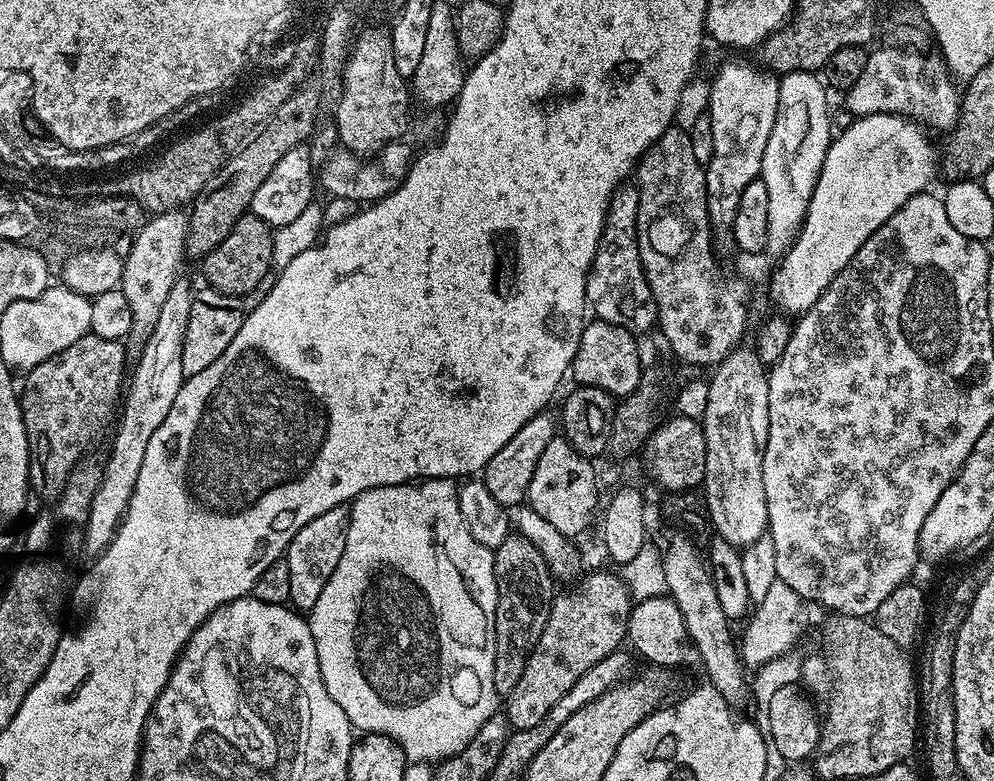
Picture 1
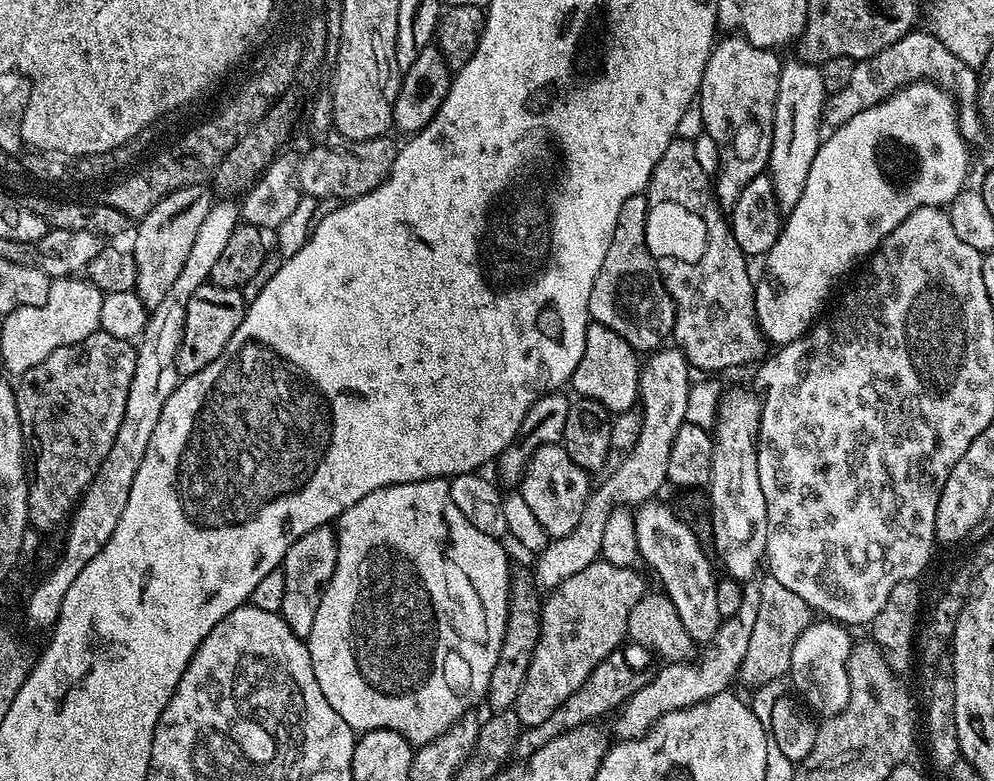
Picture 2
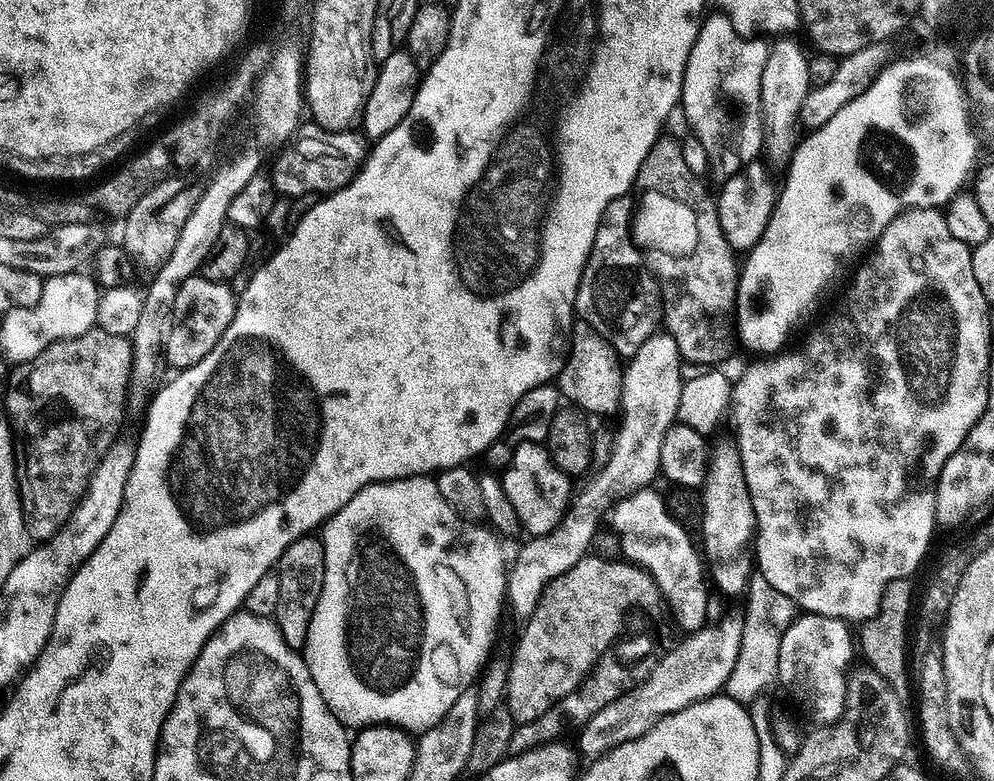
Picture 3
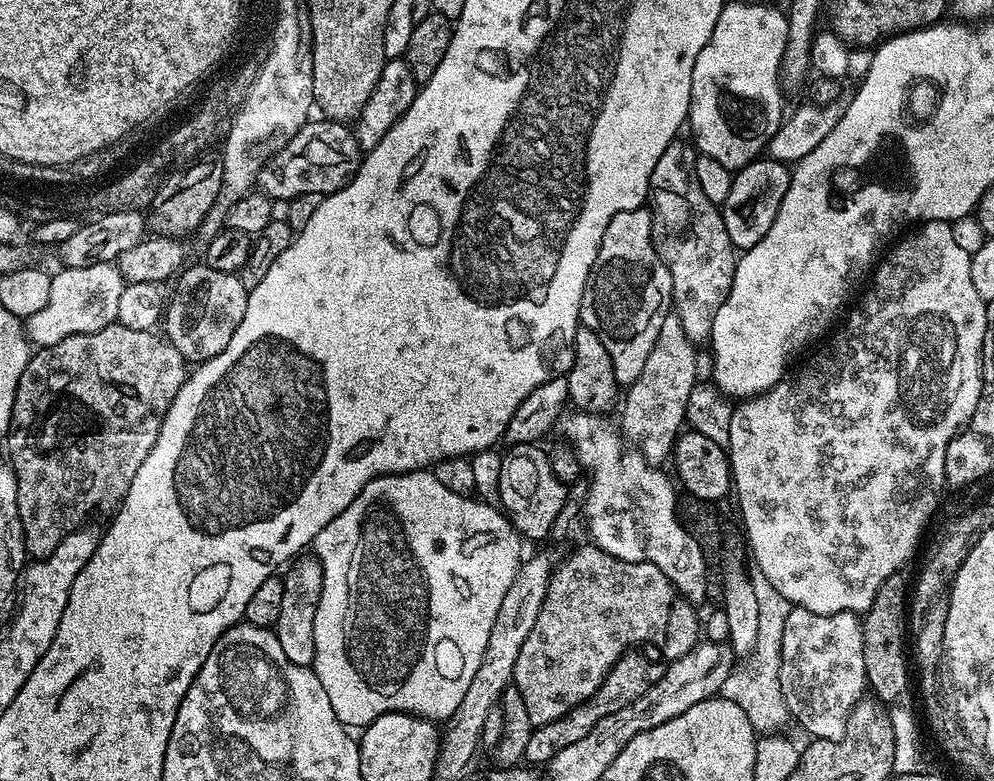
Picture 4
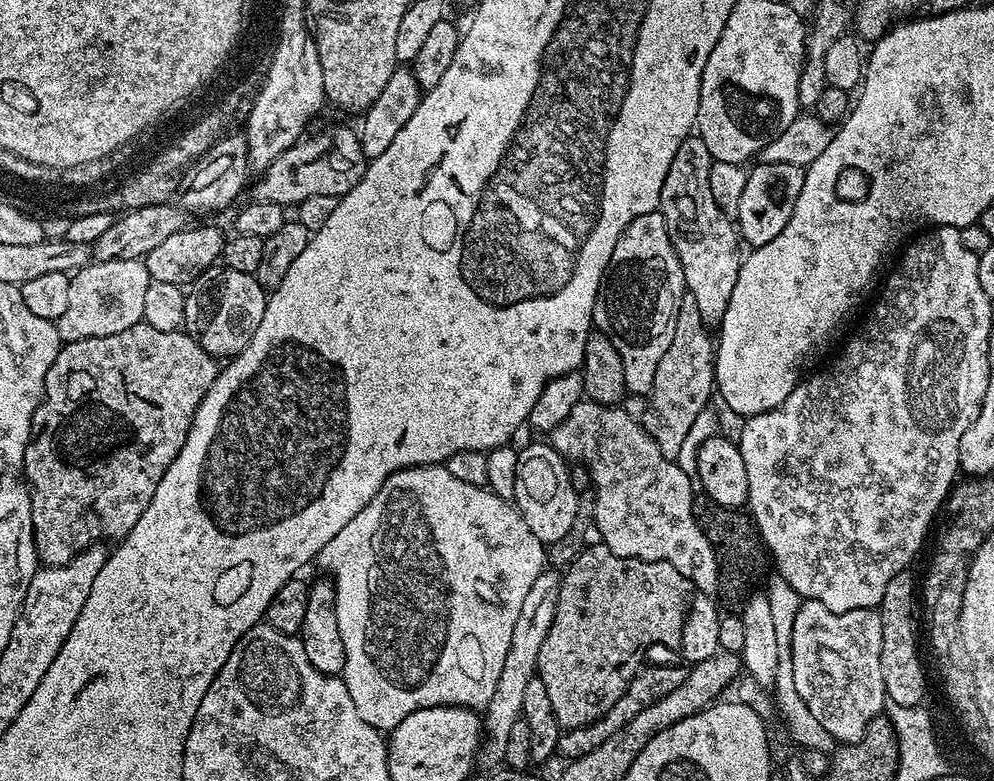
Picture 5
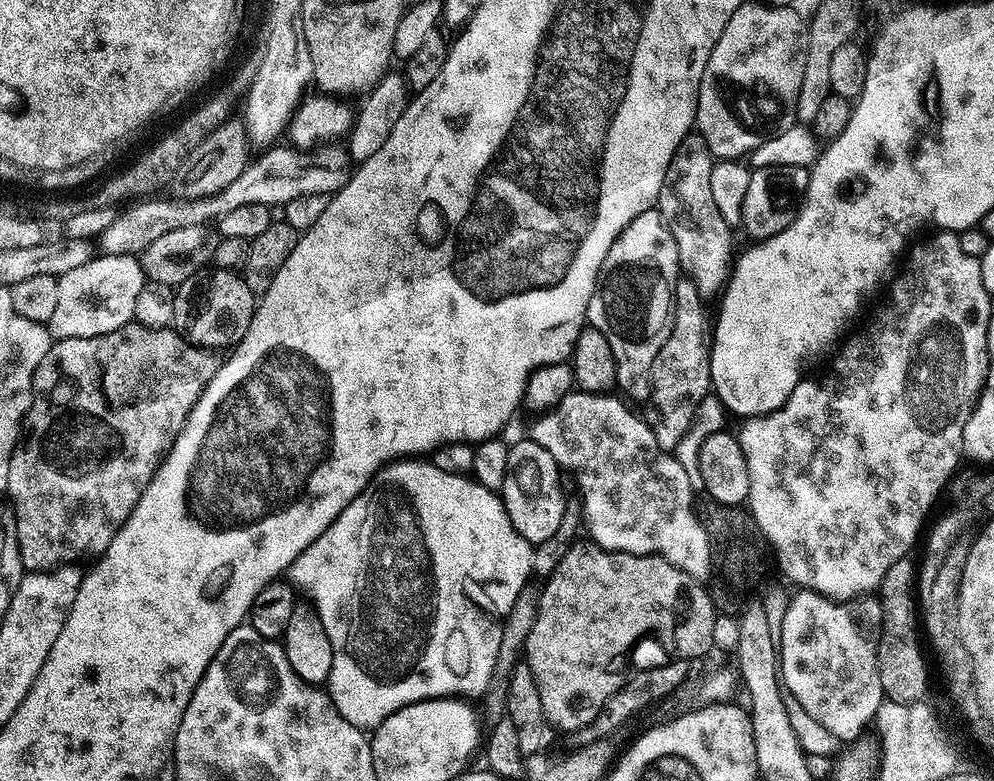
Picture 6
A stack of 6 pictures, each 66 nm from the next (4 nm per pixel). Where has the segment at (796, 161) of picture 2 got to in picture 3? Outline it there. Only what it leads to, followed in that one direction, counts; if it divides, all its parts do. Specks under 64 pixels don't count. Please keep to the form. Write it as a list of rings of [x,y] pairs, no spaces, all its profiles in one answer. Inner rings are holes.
[[[784,34],[771,41],[766,70],[762,76],[760,102],[766,119],[766,152],[772,156],[787,157],[793,151],[798,140],[796,128],[800,124],[802,102],[806,102],[814,84],[808,69],[809,53],[804,53],[803,46],[792,39],[796,38]]]

